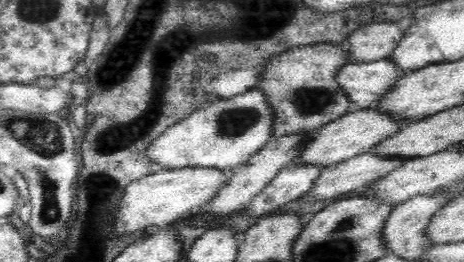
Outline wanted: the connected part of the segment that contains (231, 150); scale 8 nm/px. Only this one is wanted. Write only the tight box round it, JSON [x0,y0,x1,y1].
[145,90,274,170]

